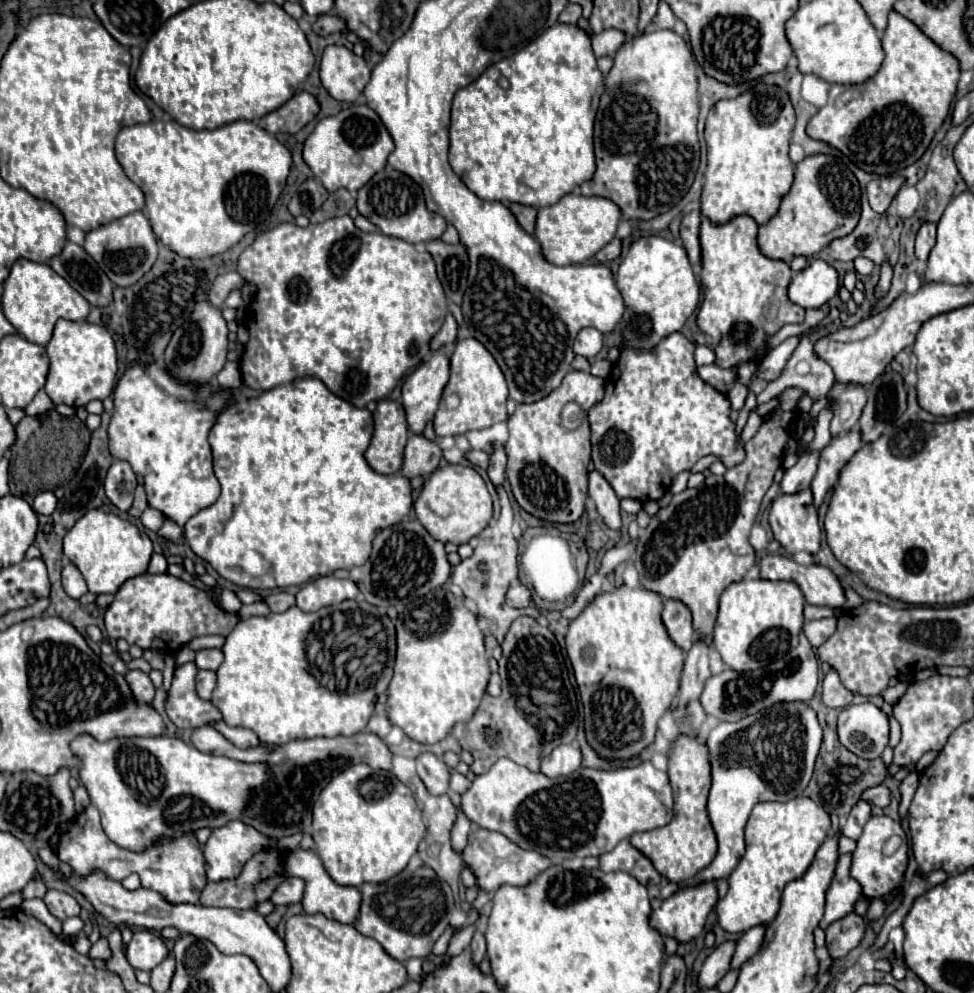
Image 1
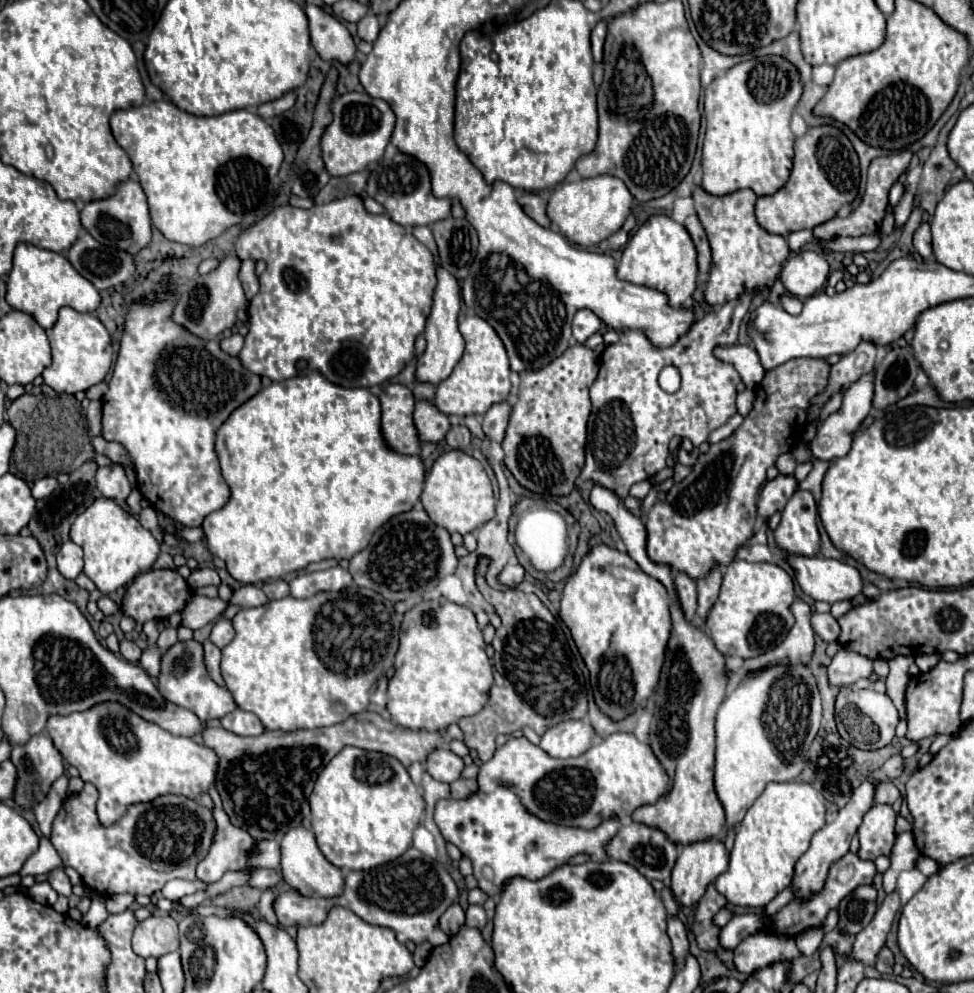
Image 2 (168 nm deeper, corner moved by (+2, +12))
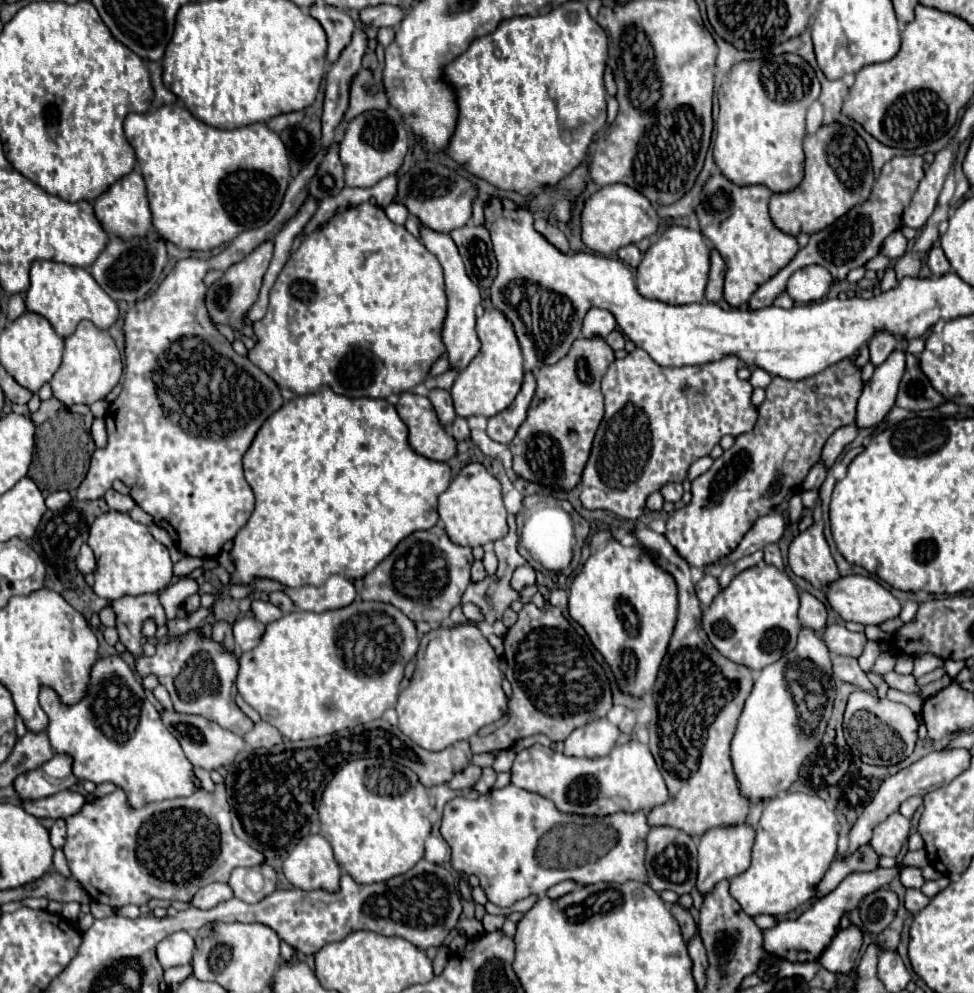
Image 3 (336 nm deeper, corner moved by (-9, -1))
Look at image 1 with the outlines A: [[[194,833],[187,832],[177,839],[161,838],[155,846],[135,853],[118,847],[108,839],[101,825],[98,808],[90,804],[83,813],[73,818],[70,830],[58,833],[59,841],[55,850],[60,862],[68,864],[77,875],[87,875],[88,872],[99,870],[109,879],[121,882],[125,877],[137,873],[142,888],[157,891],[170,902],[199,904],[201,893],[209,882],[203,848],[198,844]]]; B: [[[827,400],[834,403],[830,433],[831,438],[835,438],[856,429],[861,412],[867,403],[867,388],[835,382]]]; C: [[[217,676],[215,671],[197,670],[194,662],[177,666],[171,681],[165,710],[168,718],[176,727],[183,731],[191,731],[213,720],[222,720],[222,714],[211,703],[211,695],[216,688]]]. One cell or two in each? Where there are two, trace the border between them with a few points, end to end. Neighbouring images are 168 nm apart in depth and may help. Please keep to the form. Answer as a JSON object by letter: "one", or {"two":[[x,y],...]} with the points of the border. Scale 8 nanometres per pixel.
{"A":"one","B":"one","C":{"two":[[198,670],[194,677],[195,692],[202,699],[210,700]]}}

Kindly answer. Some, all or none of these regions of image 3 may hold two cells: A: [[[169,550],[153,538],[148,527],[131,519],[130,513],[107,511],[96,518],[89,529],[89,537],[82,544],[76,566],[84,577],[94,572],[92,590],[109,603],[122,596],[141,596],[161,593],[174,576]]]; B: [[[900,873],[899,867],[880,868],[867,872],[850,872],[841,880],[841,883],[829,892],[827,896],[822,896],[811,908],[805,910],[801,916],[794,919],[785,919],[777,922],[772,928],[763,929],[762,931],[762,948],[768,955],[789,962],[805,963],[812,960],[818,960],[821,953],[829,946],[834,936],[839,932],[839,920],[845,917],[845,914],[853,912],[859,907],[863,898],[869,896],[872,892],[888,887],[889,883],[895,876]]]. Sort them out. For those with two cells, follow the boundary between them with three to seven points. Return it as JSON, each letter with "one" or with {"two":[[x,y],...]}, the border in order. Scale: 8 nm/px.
{"A":{"two":[[86,542],[94,556],[94,571]]},"B":"one"}

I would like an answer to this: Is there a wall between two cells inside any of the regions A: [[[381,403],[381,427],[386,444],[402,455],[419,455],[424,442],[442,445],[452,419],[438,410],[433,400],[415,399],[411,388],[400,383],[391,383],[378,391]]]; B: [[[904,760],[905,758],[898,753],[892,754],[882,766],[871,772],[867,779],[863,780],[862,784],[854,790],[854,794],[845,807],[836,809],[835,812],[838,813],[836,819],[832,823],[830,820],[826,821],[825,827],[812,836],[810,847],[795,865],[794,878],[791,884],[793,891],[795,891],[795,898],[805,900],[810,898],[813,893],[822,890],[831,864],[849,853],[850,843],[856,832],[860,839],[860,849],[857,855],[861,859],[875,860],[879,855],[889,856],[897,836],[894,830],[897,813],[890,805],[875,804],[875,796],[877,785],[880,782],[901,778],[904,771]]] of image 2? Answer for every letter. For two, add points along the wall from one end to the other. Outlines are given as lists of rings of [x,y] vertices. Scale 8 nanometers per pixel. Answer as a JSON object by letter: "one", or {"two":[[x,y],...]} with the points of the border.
{"A":{"two":[[416,399],[412,415],[413,422],[418,438],[423,442]]},"B":{"two":[[875,804],[863,815],[857,831]]}}

